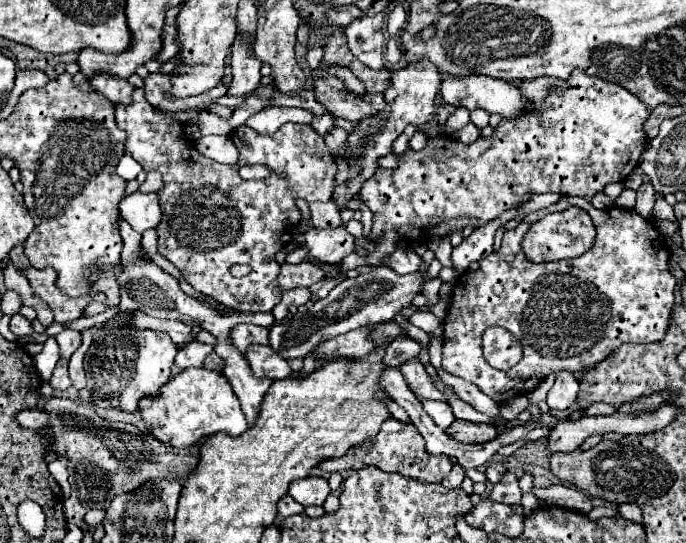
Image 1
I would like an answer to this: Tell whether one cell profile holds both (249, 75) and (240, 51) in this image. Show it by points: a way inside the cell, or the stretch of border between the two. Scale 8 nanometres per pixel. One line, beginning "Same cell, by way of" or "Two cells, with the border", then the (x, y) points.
Same cell, by way of (252, 65), (244, 61)

